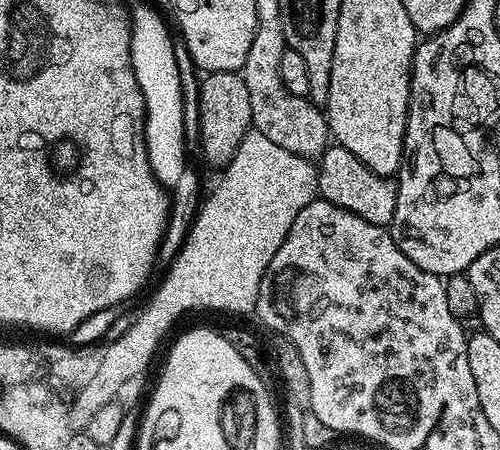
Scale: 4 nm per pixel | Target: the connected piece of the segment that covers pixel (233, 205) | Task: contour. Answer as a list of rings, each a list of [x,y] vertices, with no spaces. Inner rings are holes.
[[[249,131],[242,139],[234,159],[221,172],[224,174],[221,175],[216,190],[201,204],[184,246],[167,270],[168,278],[156,289],[156,299],[137,315],[132,326],[123,330],[126,343],[134,341],[134,347],[140,347],[140,351],[155,358],[160,340],[167,335],[168,328],[191,309],[221,309],[224,313],[251,314],[256,307],[262,275],[266,267],[270,267],[274,251],[282,247],[282,239],[286,239],[294,219],[298,219],[298,211],[317,200],[317,172],[317,166],[309,158],[294,155],[294,151],[278,147],[278,143],[266,139],[266,135]]]

